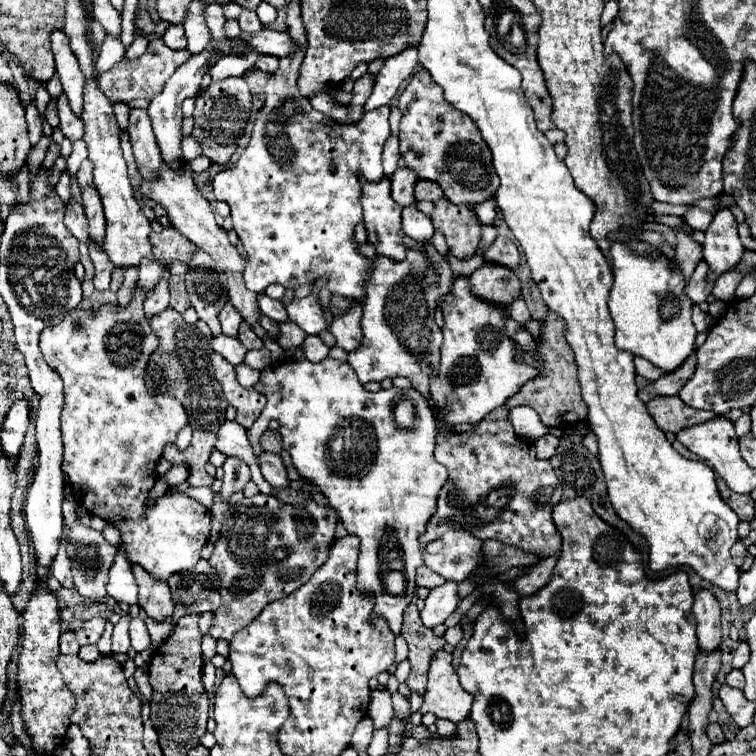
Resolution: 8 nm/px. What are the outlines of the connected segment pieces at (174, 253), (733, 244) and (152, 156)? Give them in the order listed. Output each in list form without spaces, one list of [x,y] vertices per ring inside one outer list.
[[[164,228],[162,232],[150,234],[150,244],[154,248],[154,258],[162,260],[164,264],[168,260],[180,260],[184,264],[190,262],[190,256],[196,252],[196,244],[190,242],[182,232],[176,228]]]
[[[722,208],[714,214],[712,224],[706,230],[706,240],[702,248],[710,272],[716,274],[716,276],[708,276],[710,280],[732,270],[740,262],[744,246],[738,236],[738,224],[728,208]]]
[[[142,108],[130,110],[128,132],[130,132],[130,142],[136,156],[138,172],[142,172],[144,178],[154,178],[156,170],[162,166],[162,156],[160,156],[160,148],[156,144],[146,110]]]

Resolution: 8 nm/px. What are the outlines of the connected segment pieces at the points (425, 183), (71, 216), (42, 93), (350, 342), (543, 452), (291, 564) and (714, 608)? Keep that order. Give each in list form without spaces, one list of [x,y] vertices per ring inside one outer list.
[[[418,180],[416,190],[414,190],[416,200],[430,200],[436,202],[442,198],[442,188],[438,188],[438,184],[430,182],[430,180]]]
[[[70,200],[70,202],[66,204],[64,224],[66,224],[66,228],[68,228],[80,242],[88,242],[88,224],[86,224],[84,208],[82,208],[82,204],[78,204],[76,200]]]
[[[40,83],[40,88],[36,91],[35,100],[36,106],[40,112],[40,117],[44,118],[44,112],[48,102],[50,101],[50,95],[47,92],[46,88],[44,87],[46,83]]]
[[[362,304],[352,306],[344,316],[334,318],[330,324],[330,332],[336,338],[336,346],[346,352],[352,352],[362,342]]]
[[[546,434],[546,436],[538,438],[538,440],[534,442],[536,456],[538,456],[538,458],[550,458],[550,456],[554,456],[558,444],[560,444],[560,440],[558,440],[556,436],[552,436],[552,434]]]
[[[256,494],[252,498],[244,498],[240,504],[230,508],[226,512],[220,538],[214,546],[214,552],[210,556],[210,566],[218,572],[220,576],[220,590],[222,590],[222,608],[220,612],[214,612],[216,620],[210,626],[210,636],[216,640],[224,638],[230,640],[234,632],[240,632],[250,624],[266,604],[280,600],[294,590],[298,590],[310,576],[326,562],[330,544],[334,542],[334,532],[336,532],[336,522],[338,514],[330,506],[320,506],[316,502],[306,502],[306,504],[284,504],[274,496],[268,494]]]
[[[706,588],[696,590],[692,614],[698,622],[696,636],[698,636],[700,650],[704,650],[704,652],[716,650],[720,646],[720,640],[722,640],[722,632],[720,632],[720,614],[722,614],[722,610],[720,610],[718,598]]]

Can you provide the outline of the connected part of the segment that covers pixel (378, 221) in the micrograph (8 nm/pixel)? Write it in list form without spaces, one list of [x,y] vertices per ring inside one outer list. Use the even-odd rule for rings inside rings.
[[[360,178],[362,184],[362,208],[364,208],[364,224],[368,232],[368,242],[376,246],[376,252],[380,256],[388,256],[392,260],[404,260],[406,248],[416,248],[416,244],[402,232],[400,226],[400,204],[394,204],[390,196],[390,180],[382,178],[378,182],[368,182],[366,178]]]

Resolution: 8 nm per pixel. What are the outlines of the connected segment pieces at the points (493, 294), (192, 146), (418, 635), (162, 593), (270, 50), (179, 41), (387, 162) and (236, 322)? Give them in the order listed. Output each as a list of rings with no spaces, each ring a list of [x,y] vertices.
[[[484,262],[470,276],[472,292],[488,302],[510,306],[510,302],[520,294],[520,280],[508,266]]]
[[[190,136],[190,138],[182,140],[182,154],[184,154],[186,160],[194,160],[194,158],[202,156],[202,148],[200,148],[200,144]]]
[[[408,604],[406,606],[406,612],[404,612],[404,624],[402,624],[402,632],[404,640],[408,642],[408,648],[410,648],[410,664],[412,664],[412,672],[406,680],[408,688],[410,690],[416,690],[420,694],[424,694],[424,688],[426,688],[426,672],[428,672],[428,664],[430,664],[430,658],[436,650],[440,650],[446,640],[444,637],[439,637],[422,624],[420,620],[420,614],[418,614],[418,608],[416,604]]]
[[[132,564],[132,574],[136,578],[136,584],[140,588],[140,606],[146,610],[146,614],[154,620],[164,620],[172,616],[174,602],[170,596],[170,588],[162,580],[154,580],[140,564]]]
[[[264,30],[258,36],[240,36],[244,38],[252,48],[256,48],[262,54],[272,54],[272,56],[290,56],[296,52],[296,44],[288,32],[276,32],[276,30]]]
[[[170,24],[162,38],[166,40],[166,44],[170,44],[170,48],[186,48],[186,36],[182,24]]]
[[[390,136],[384,144],[384,152],[382,152],[382,166],[384,166],[384,174],[390,176],[394,174],[394,170],[398,168],[398,160],[400,160],[400,152],[398,152],[398,138]]]
[[[226,304],[224,308],[222,308],[222,312],[220,312],[220,324],[222,324],[222,332],[226,334],[226,336],[236,336],[238,334],[238,326],[240,326],[240,322],[242,322],[242,316],[240,316],[240,312],[234,308],[234,304]]]

